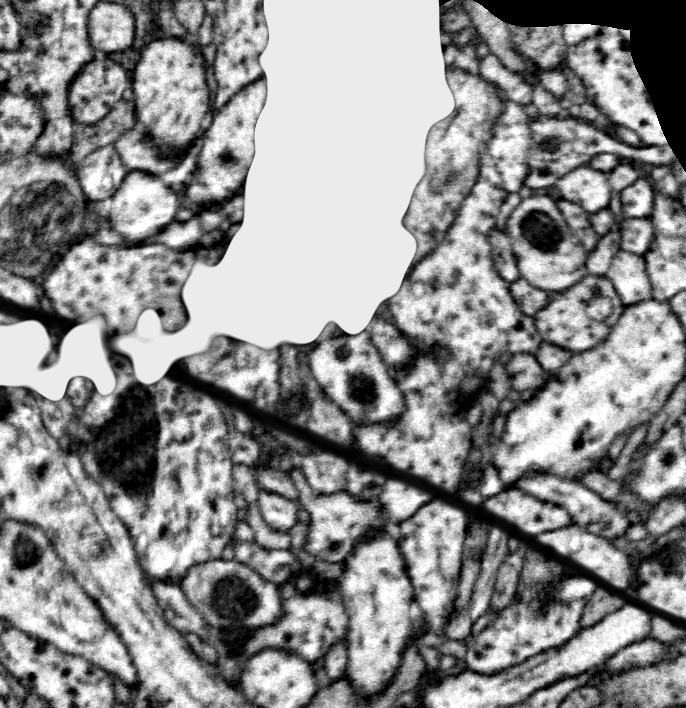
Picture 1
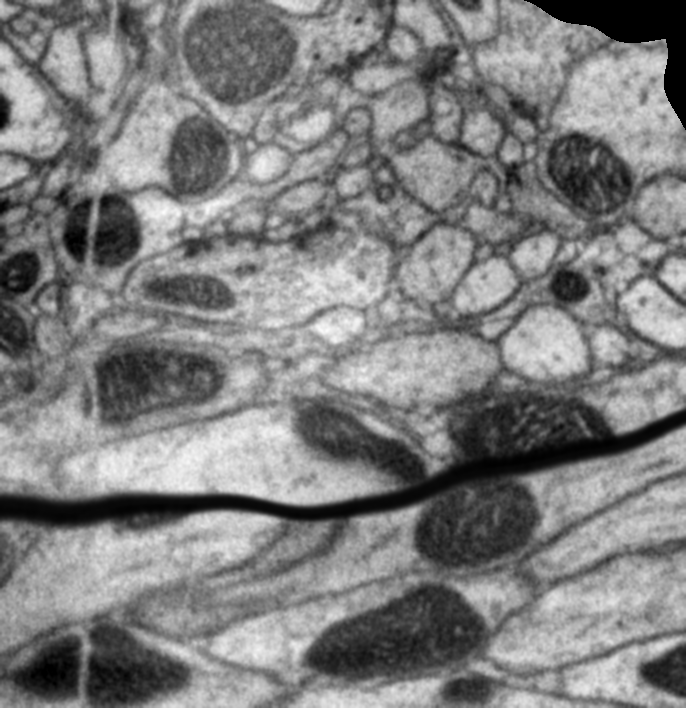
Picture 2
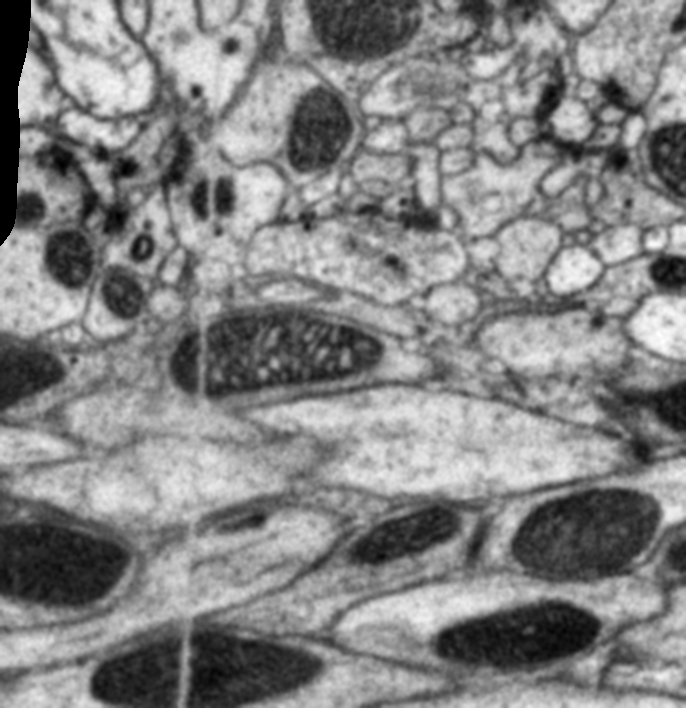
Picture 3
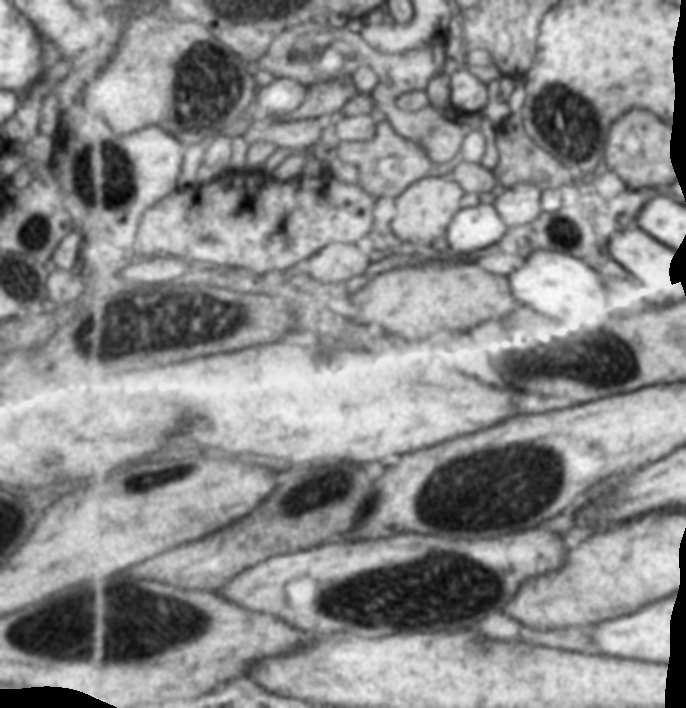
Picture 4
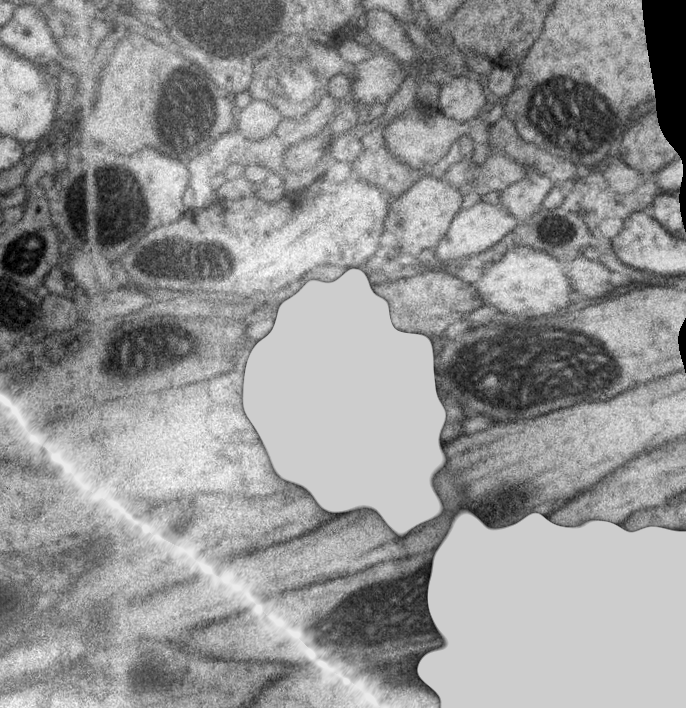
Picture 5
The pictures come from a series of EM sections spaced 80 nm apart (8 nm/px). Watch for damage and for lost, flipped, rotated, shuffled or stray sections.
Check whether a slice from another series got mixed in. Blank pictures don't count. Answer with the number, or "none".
1

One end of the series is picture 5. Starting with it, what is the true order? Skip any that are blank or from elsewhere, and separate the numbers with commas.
5, 2, 4, 3

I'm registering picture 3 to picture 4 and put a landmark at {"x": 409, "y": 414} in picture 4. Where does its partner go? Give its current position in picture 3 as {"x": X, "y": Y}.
{"x": 507, "y": 457}

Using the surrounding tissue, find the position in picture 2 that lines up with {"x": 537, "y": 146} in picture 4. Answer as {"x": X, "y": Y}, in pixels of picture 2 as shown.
{"x": 551, "y": 195}

